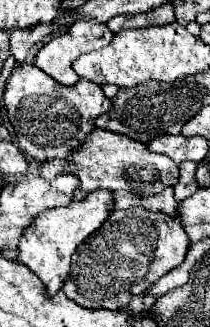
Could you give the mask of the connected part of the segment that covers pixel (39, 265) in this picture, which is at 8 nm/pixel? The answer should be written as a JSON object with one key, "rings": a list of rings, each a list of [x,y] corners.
{"rings":[[[95,189],[83,201],[73,201],[65,207],[55,207],[45,213],[39,213],[29,225],[29,229],[23,231],[17,259],[43,281],[49,295],[61,289],[61,283],[69,275],[71,255],[75,253],[77,245],[107,221],[107,217],[113,211],[113,205],[115,199],[111,189]]]}

